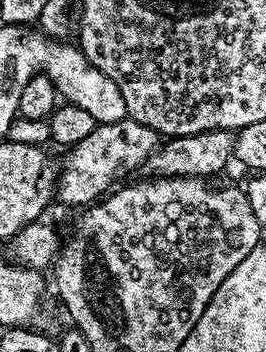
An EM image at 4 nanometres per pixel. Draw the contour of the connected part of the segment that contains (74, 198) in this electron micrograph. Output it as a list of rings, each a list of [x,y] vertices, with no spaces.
[[[126,117],[118,123],[98,123],[86,139],[68,148],[66,155],[69,156],[65,164],[59,167],[55,179],[56,198],[76,209],[84,209],[98,202],[118,182],[117,174],[121,170],[133,171],[136,167],[138,170],[158,145],[157,131],[147,125],[139,125],[139,121],[134,119]]]

